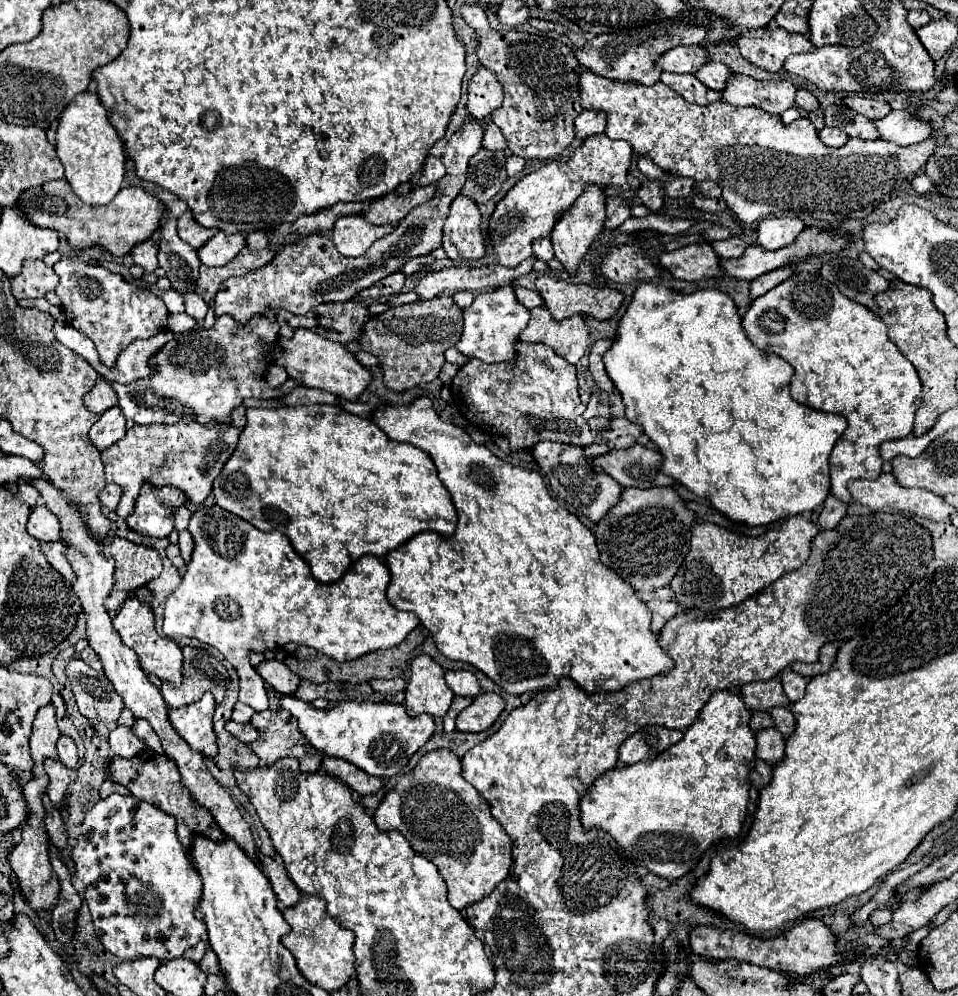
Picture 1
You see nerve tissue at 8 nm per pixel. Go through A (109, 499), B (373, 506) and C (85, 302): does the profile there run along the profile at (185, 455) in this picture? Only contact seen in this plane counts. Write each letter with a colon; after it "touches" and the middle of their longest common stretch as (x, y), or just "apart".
A: touches (120, 489)
B: touches (226, 460)
C: apart

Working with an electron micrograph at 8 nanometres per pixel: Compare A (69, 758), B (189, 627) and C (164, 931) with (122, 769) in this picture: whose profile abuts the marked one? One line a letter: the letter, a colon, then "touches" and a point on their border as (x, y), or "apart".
A: apart
B: apart
C: touches (170, 815)

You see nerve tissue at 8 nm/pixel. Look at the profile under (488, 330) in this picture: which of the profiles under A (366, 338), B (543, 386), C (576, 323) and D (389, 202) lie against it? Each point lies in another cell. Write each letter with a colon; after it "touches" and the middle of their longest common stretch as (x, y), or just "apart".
A: touches (462, 327)
B: touches (499, 361)
C: touches (525, 327)
D: apart

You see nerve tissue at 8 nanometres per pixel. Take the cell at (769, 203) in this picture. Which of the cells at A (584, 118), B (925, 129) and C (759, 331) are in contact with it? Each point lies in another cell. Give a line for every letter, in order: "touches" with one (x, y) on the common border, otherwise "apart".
A: touches (601, 112)
B: touches (904, 145)
C: apart

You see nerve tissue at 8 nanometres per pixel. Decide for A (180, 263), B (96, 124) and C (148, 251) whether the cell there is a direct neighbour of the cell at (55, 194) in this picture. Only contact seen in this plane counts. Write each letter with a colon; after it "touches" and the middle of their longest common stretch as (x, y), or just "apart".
A: touches (160, 218)
B: touches (89, 203)
C: touches (138, 243)

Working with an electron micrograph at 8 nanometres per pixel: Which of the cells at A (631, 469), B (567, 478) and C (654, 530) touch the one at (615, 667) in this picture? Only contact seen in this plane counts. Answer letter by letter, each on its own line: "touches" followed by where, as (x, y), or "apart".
A: apart
B: touches (567, 509)
C: touches (608, 566)

